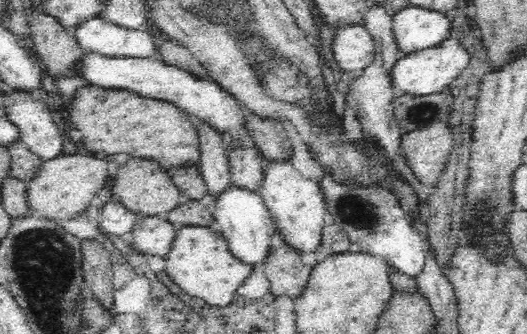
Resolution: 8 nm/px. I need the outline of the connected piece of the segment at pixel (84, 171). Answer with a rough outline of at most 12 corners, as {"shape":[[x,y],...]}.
{"shape":[[62,155],[28,181],[47,219],[83,213],[112,183],[111,159]]}

